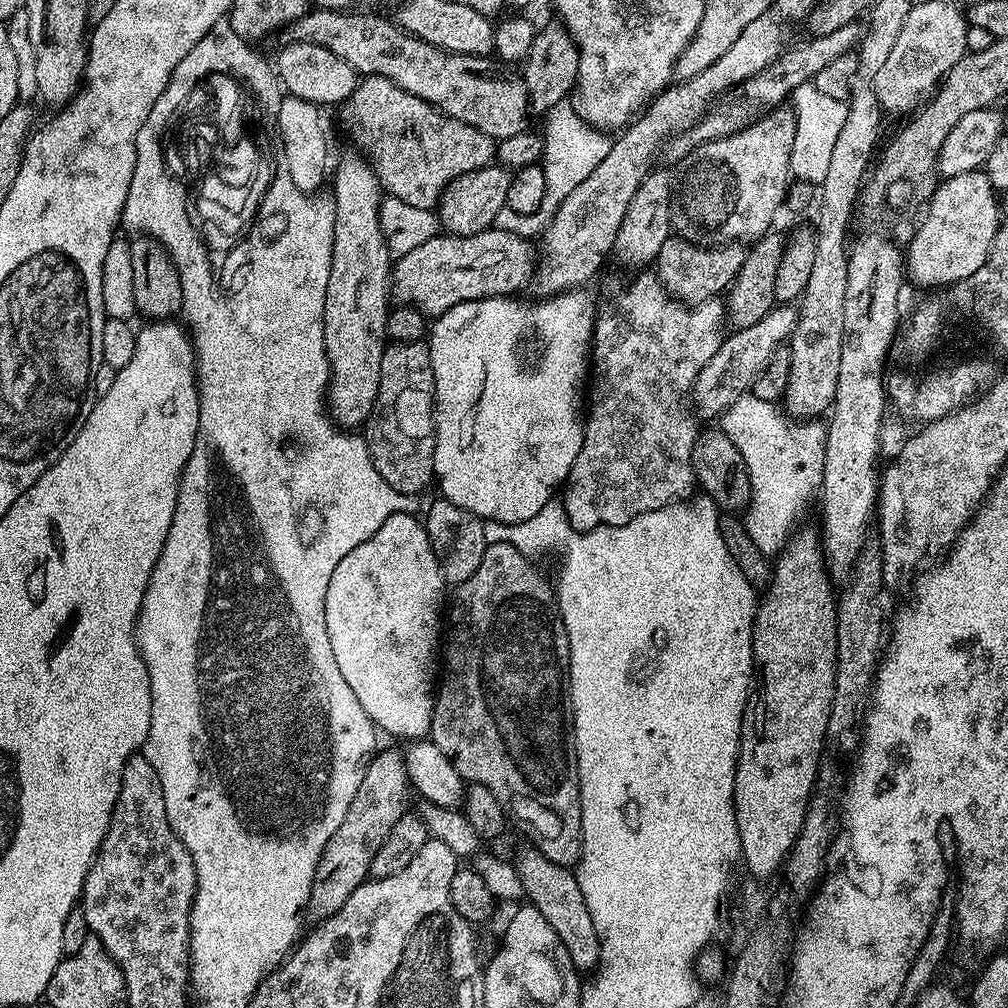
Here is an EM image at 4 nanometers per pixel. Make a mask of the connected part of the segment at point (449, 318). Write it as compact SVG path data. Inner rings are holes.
M587 287L574 288L571 292L560 292L556 296L549 296L547 298L536 298L527 304L524 300L516 300L520 298L513 298L512 296L491 296L490 298L481 298L480 300L471 300L470 302L462 302L458 306L454 306L450 310L446 310L442 315L435 317L434 323L430 328L430 335L427 337L426 343L428 346L428 354L432 369L434 370L434 382L436 383L436 406L434 415L436 417L436 445L434 446L434 470L432 475L435 483L440 483L439 495L445 500L454 502L454 506L462 506L462 510L470 510L474 515L479 516L481 520L487 522L490 520L497 520L503 524L517 524L518 522L526 522L526 518L534 518L534 514L538 514L538 510L542 510L542 506L546 506L546 502L553 499L557 495L558 489L567 481L570 470L574 466L574 458L578 458L578 450L582 450L582 442L584 441L584 422L585 417L582 415L582 400L580 404L580 387L585 387L586 384L586 369L590 364L590 345L594 340L594 321L598 315L598 304L592 301L592 296L588 293ZM536 336L536 340L540 345L537 346L536 352L540 355L540 364L527 364L524 361L524 356L520 351L524 348L524 343L527 340L532 340Z

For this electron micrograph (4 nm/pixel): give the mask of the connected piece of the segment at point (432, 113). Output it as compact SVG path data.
M364 76L344 101L339 112L345 130L356 139L355 147L364 148L360 150L376 172L381 189L387 195L406 202L406 206L435 209L445 190L459 176L488 167L493 163L496 154L497 145L486 134L482 134L482 130L466 126L466 122L458 122L444 115L433 104L427 104L422 98L402 90L393 80L385 76Z

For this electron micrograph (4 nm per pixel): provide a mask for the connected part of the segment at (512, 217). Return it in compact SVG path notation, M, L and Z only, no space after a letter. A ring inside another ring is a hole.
M564 101L554 106L548 113L544 137L544 159L542 167L546 174L546 197L543 205L532 215L517 214L507 206L499 211L496 226L516 233L528 239L539 237L548 228L566 197L575 190L579 183L590 176L599 162L602 162L612 149L611 137L599 129L594 129L579 115L571 101Z

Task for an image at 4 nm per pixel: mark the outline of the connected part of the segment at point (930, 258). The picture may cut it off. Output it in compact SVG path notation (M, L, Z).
M977 170L941 179L934 194L926 201L926 211L916 225L916 233L906 244L906 272L911 283L913 280L924 288L934 288L938 284L951 286L970 278L970 274L975 274L990 255L990 246L994 246L996 231L1002 223L996 199L998 193L993 188L987 171Z

